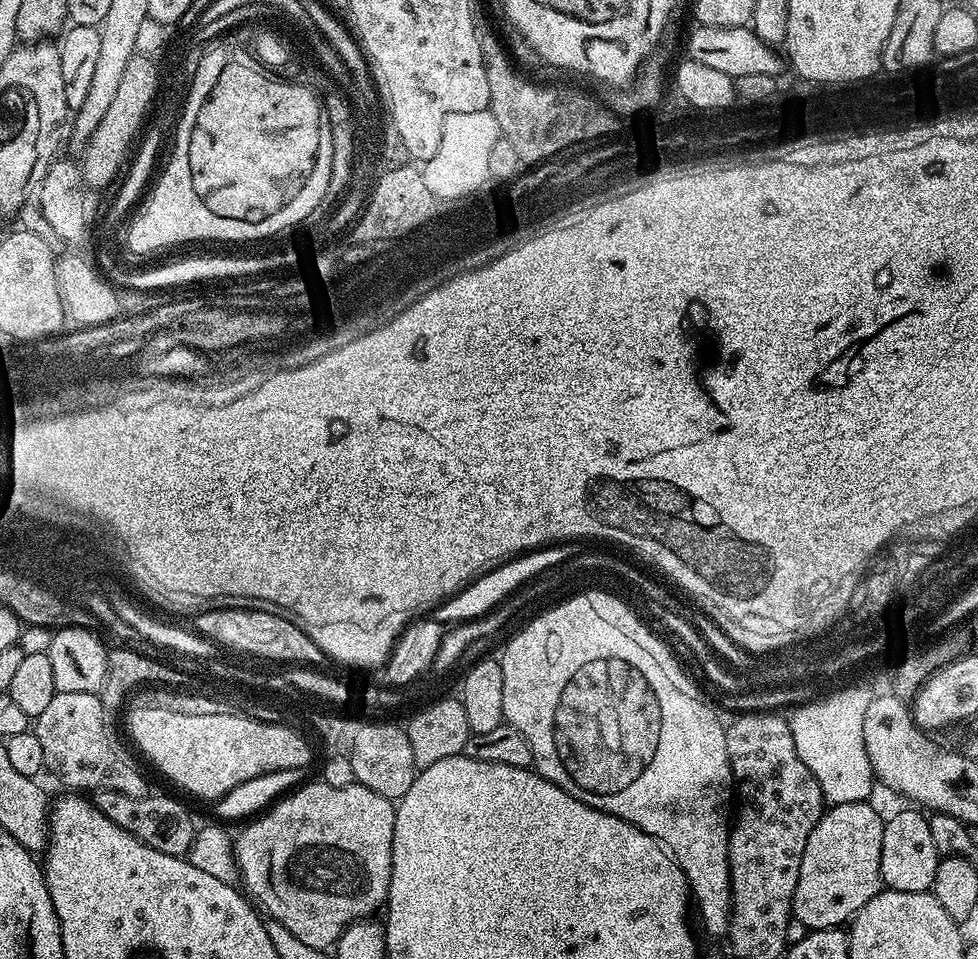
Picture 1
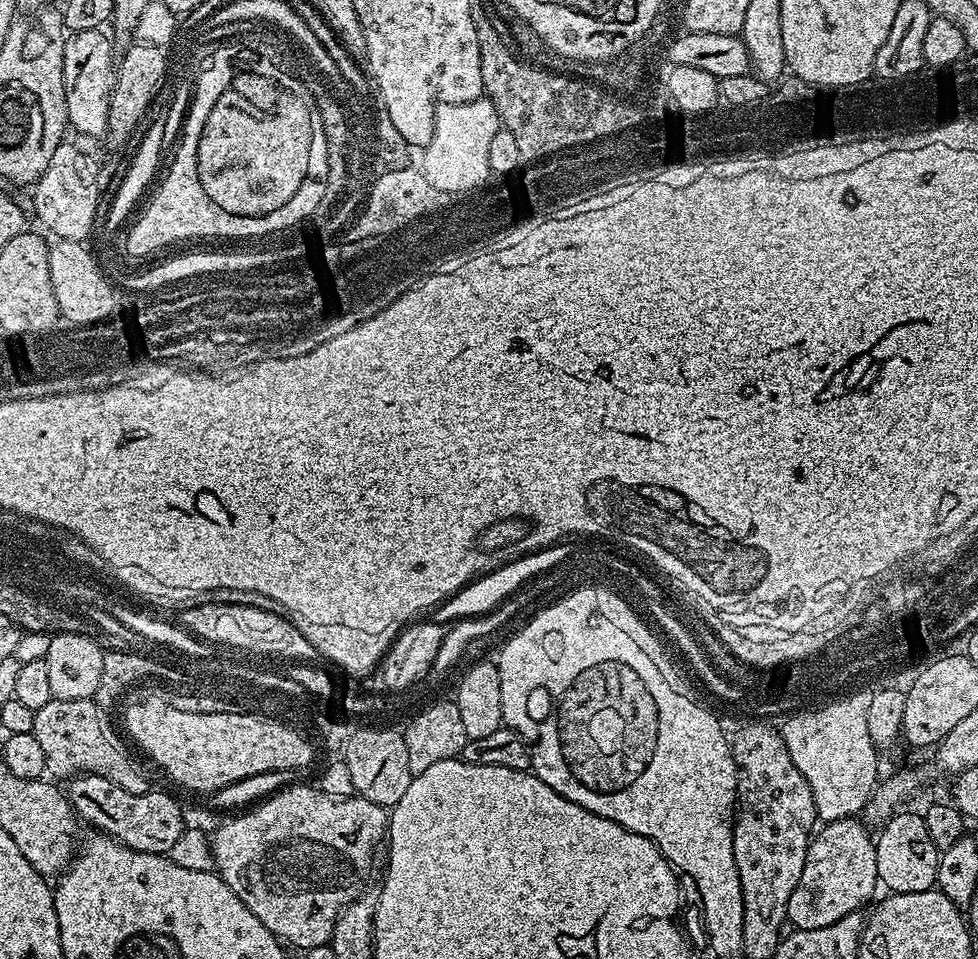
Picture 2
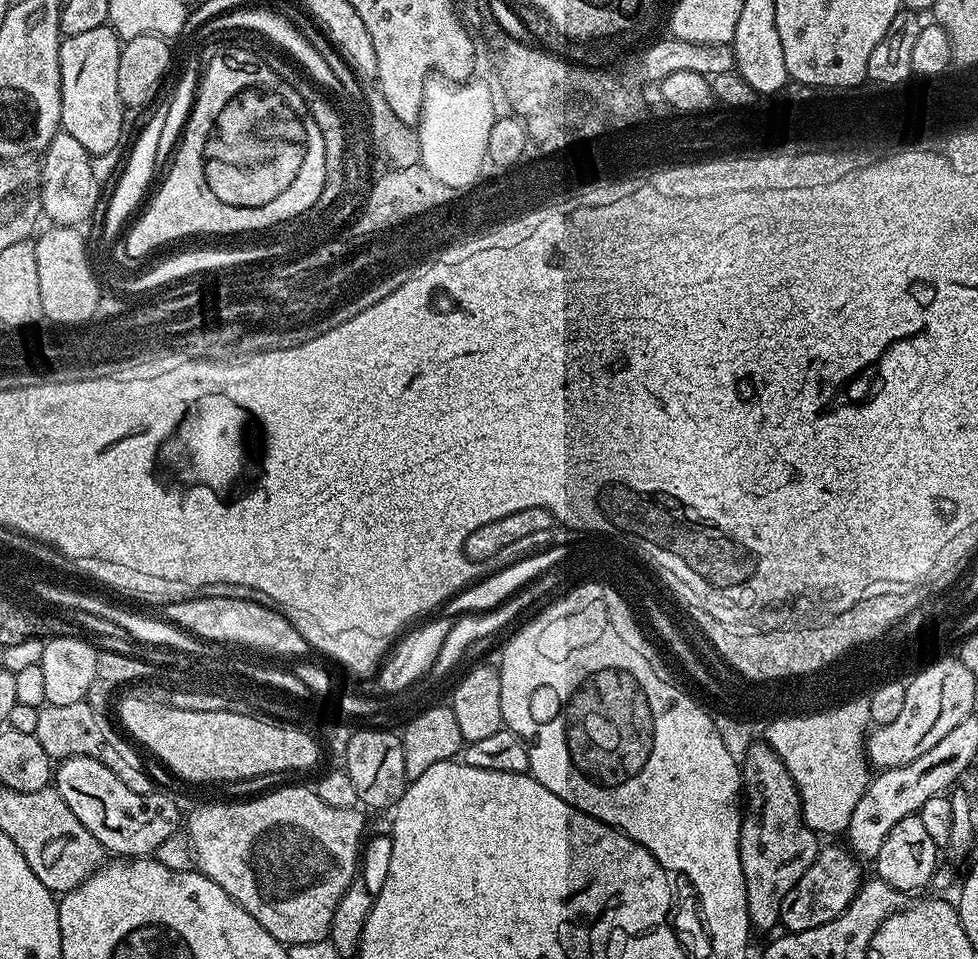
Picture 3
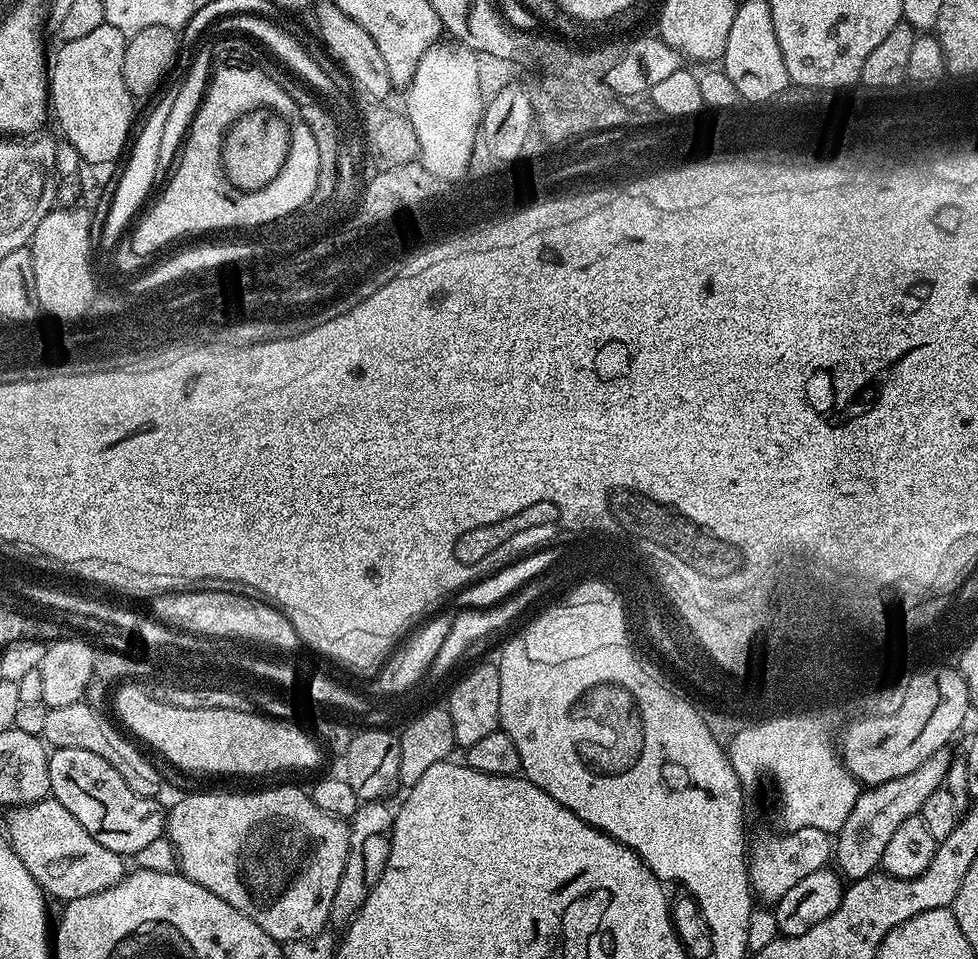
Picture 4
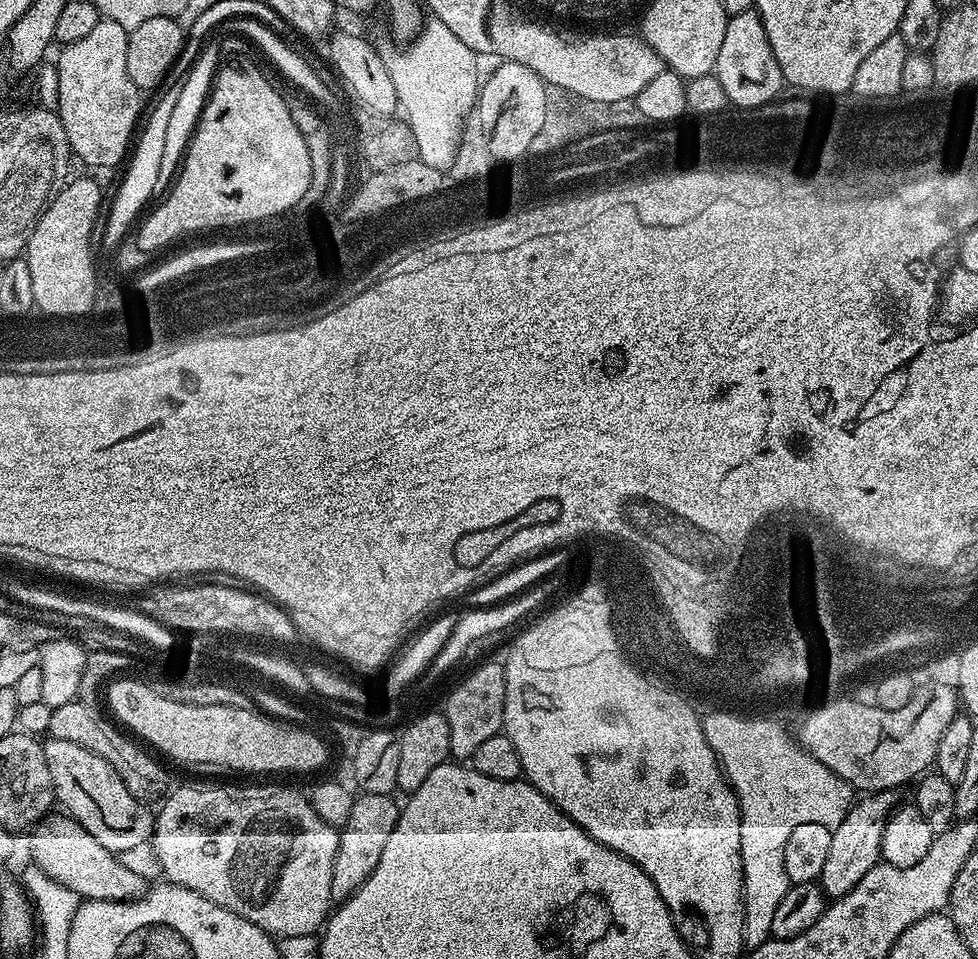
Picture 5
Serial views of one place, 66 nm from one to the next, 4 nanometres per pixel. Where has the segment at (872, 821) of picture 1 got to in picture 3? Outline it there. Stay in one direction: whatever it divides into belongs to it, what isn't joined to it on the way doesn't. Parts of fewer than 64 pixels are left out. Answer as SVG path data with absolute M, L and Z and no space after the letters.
M821 847L810 870L806 870L806 874L798 878L794 890L786 894L780 911L780 924L786 926L788 932L801 932L814 930L814 926L822 926L826 922L836 920L838 914L842 914L842 910L850 906L854 894L861 886L860 867L861 861L853 856L847 847Z

